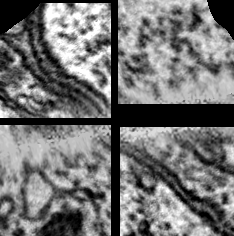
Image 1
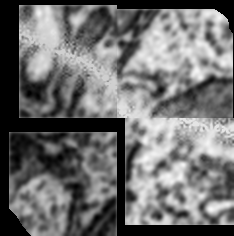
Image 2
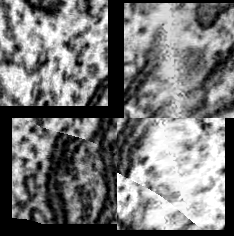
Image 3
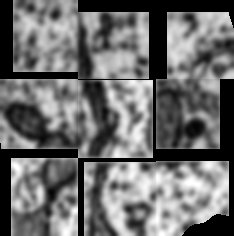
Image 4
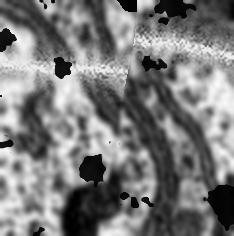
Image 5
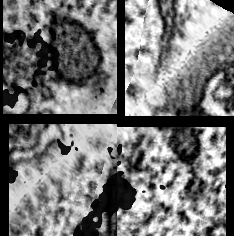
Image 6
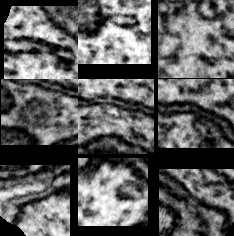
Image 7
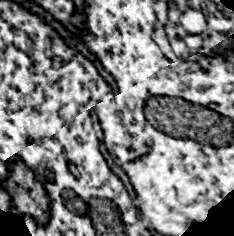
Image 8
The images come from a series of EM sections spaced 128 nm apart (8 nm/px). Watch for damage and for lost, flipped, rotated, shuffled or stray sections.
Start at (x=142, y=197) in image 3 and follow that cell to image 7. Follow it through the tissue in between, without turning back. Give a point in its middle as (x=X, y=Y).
(x=100, y=211)

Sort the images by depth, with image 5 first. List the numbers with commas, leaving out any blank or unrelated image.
5, 1, 3, 7, 2, 8, 6, 4

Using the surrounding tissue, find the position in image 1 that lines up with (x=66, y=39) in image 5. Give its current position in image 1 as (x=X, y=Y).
(x=211, y=184)

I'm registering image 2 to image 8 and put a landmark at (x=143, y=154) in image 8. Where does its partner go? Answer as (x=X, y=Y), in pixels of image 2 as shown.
(x=132, y=87)

